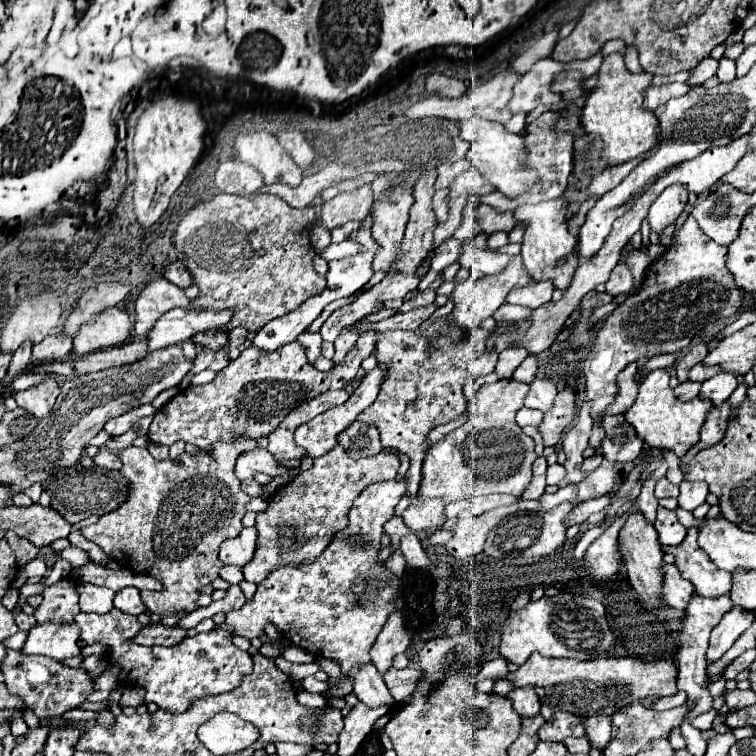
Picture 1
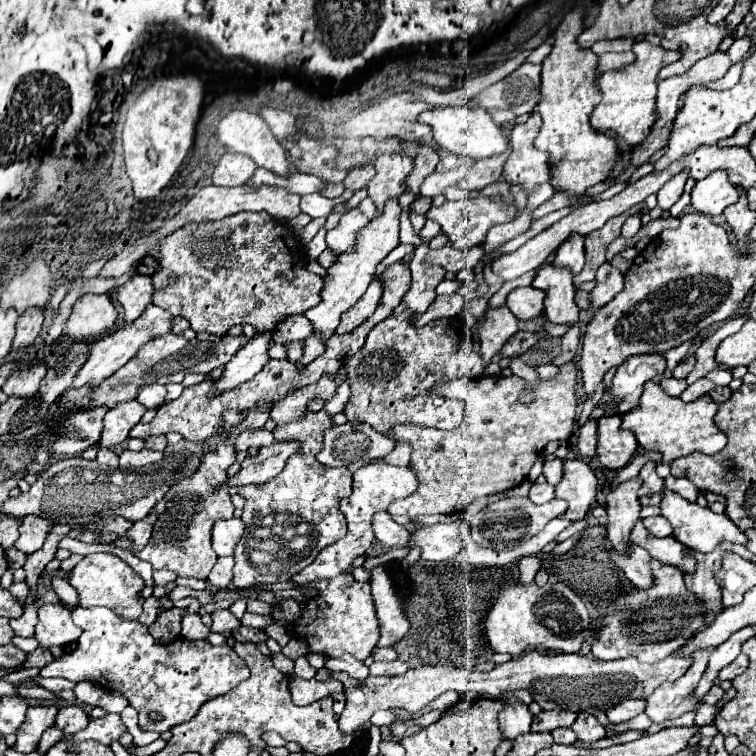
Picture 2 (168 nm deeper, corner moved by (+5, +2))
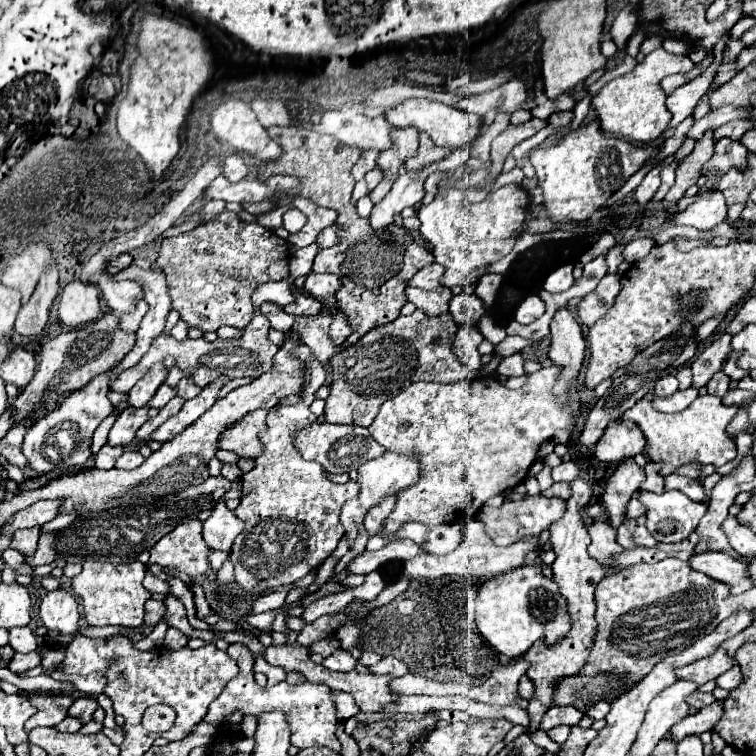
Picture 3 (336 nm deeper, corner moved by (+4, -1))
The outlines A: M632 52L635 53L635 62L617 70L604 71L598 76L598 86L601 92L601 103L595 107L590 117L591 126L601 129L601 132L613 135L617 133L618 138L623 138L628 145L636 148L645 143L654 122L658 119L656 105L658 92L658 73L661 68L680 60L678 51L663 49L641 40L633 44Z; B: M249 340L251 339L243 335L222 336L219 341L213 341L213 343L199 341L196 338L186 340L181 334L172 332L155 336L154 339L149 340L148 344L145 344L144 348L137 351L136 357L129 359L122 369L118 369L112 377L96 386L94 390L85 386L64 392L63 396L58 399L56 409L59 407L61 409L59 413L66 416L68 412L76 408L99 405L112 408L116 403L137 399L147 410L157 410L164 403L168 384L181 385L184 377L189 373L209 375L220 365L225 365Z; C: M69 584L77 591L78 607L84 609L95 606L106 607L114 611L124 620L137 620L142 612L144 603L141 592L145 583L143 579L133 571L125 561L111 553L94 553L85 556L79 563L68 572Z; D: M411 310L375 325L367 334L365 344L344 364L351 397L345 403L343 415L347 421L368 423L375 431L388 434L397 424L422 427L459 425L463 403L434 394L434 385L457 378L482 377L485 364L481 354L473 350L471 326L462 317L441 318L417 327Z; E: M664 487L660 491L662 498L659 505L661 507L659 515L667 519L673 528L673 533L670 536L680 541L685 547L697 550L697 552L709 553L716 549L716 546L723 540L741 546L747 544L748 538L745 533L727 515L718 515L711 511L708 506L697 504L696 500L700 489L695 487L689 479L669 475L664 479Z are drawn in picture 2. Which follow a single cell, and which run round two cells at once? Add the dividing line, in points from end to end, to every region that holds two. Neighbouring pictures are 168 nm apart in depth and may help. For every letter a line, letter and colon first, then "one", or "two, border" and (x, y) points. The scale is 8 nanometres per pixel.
A: one
B: two, border (166, 386), (158, 382), (147, 383), (137, 392), (136, 398)
C: one
D: one
E: two, border (665, 488), (670, 488), (685, 499), (695, 502)

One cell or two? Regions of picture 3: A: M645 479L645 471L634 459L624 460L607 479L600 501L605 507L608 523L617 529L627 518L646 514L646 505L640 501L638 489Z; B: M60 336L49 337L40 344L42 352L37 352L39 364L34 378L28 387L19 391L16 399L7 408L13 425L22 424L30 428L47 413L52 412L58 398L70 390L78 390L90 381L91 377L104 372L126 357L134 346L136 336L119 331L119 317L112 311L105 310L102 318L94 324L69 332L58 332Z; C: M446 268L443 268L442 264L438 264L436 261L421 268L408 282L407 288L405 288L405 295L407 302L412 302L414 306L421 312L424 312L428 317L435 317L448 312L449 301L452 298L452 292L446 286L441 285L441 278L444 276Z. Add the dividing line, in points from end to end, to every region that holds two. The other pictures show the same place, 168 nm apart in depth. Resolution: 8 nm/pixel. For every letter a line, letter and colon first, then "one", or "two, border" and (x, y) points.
A: two, border (637, 492), (627, 503), (625, 510), (627, 517)
B: one
C: two, border (408, 285), (424, 289), (433, 289), (441, 285)

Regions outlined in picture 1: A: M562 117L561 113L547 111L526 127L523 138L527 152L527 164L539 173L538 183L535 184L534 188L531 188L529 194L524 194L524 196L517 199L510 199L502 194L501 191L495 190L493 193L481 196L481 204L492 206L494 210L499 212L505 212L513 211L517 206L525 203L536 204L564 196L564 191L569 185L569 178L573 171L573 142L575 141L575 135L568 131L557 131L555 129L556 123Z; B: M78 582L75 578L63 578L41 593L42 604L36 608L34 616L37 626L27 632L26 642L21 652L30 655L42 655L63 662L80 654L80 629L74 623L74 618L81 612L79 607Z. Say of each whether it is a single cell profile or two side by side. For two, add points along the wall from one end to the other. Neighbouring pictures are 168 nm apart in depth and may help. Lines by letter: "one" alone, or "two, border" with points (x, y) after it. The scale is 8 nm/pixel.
A: one
B: two, border (73, 622), (67, 625), (51, 621), (37, 624)

